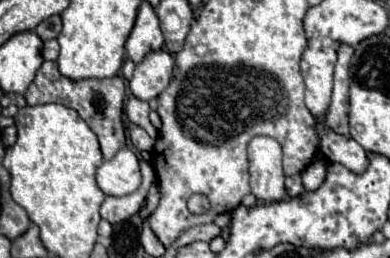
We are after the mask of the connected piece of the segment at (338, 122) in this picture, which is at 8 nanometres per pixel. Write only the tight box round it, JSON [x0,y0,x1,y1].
[326,46,354,136]

